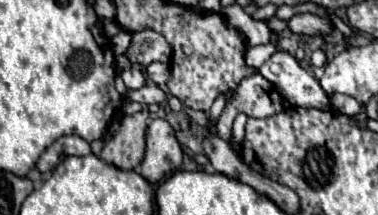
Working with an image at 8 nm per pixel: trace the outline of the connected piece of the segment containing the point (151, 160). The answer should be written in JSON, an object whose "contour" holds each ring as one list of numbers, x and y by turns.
{"contour":[[158,118,146,130,146,154,140,164,140,174,150,184,160,184,170,172,180,168,182,148,176,140,172,126]]}

